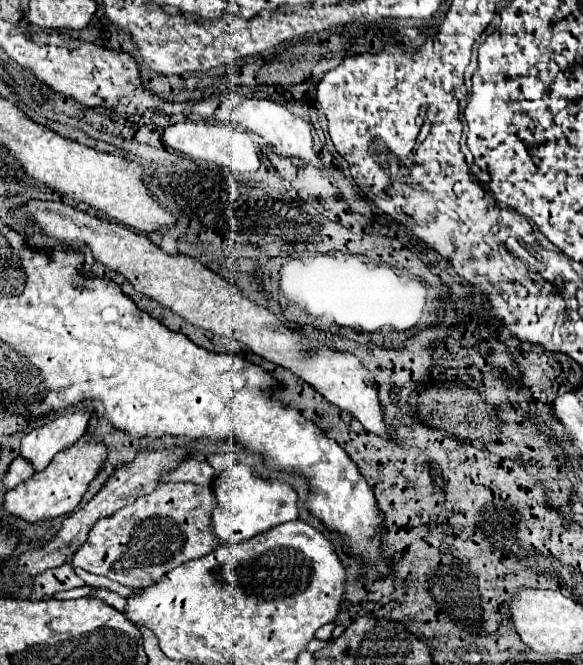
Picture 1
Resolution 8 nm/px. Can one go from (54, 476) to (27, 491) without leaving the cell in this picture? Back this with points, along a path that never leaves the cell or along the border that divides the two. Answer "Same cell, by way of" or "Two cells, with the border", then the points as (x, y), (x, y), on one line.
Same cell, by way of (41, 484)

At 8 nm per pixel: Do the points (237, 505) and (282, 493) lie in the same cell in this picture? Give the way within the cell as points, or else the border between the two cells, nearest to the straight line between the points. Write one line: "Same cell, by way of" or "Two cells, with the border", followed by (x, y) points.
Same cell, by way of (257, 494)

